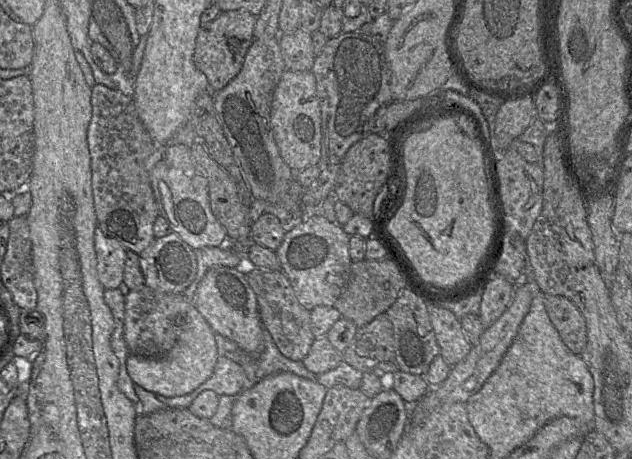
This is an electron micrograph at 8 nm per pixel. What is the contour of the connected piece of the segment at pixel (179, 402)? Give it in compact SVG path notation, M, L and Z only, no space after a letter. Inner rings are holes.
M264 328L263 349L257 353L242 350L232 340L215 333L217 344L217 361L211 376L192 392L178 397L164 397L156 394L156 399L169 408L188 409L193 400L203 391L212 390L218 396L229 395L237 397L242 392L252 388L262 379L280 372L291 372L300 377L316 381L316 374L306 369L302 361L293 361L285 357L276 346L270 333Z

